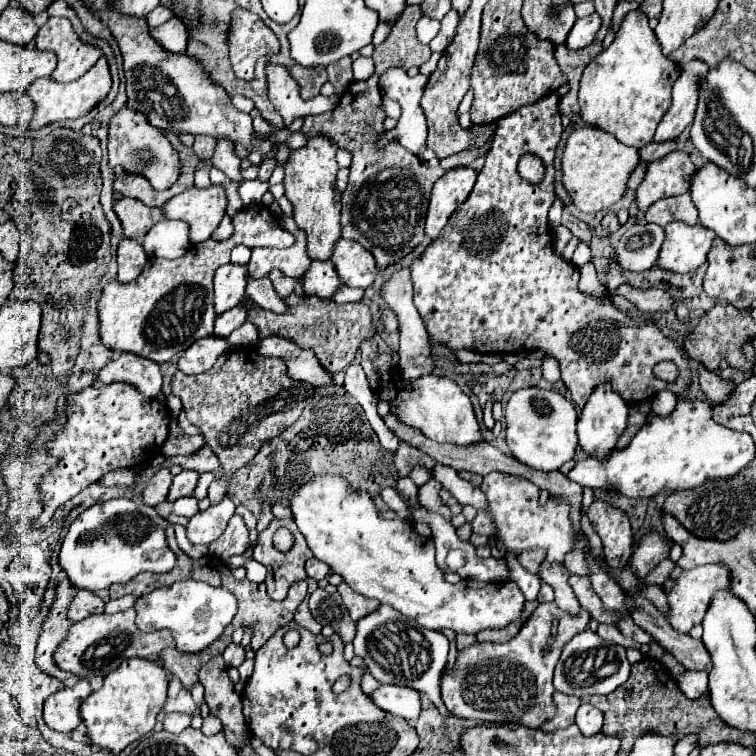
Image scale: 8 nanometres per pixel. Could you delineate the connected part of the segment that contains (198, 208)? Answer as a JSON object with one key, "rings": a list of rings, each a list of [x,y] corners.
{"rings":[[[193,186],[163,204],[163,214],[165,218],[187,222],[191,244],[201,244],[203,240],[211,238],[225,216],[225,208],[227,198],[221,186],[211,186],[207,190]]]}

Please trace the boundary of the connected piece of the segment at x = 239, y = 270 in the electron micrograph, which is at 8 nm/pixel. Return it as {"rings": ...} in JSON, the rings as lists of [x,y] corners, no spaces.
{"rings":[[[225,264],[215,274],[215,316],[235,308],[245,298],[245,280],[247,280],[247,266]]]}

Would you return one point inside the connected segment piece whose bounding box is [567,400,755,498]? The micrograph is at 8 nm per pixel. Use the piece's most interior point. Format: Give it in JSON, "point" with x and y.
{"point":[668,454]}

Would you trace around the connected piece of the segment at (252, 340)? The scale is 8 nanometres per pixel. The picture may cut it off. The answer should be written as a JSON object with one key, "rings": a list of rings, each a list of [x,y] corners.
{"rings":[[[245,322],[243,326],[239,326],[237,330],[233,330],[229,336],[227,336],[227,342],[231,346],[235,344],[243,344],[243,346],[255,346],[259,342],[259,334],[257,334],[257,328],[251,324],[251,322]]]}

